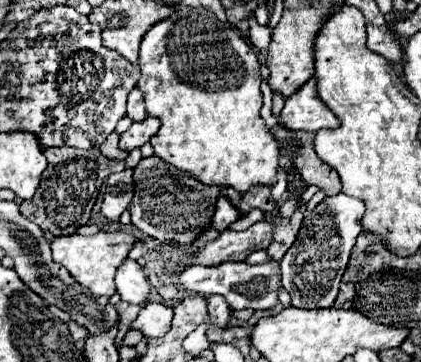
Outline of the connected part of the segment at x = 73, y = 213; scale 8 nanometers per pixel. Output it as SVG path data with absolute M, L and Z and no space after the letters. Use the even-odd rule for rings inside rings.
M50 147L44 149L44 155L48 159L48 167L42 175L42 183L36 195L20 205L22 215L54 237L74 235L82 225L88 223L102 181L112 173L124 171L124 163L116 163L104 157L100 149L84 151L74 147Z

